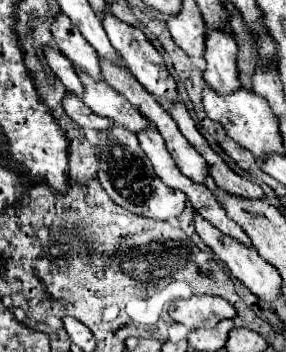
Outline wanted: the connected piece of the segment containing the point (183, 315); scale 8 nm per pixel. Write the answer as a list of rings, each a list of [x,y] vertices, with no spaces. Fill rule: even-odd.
[[[191,296],[187,300],[175,300],[171,304],[169,316],[187,326],[189,330],[197,328],[215,328],[225,318],[235,318],[235,308],[217,296]]]

